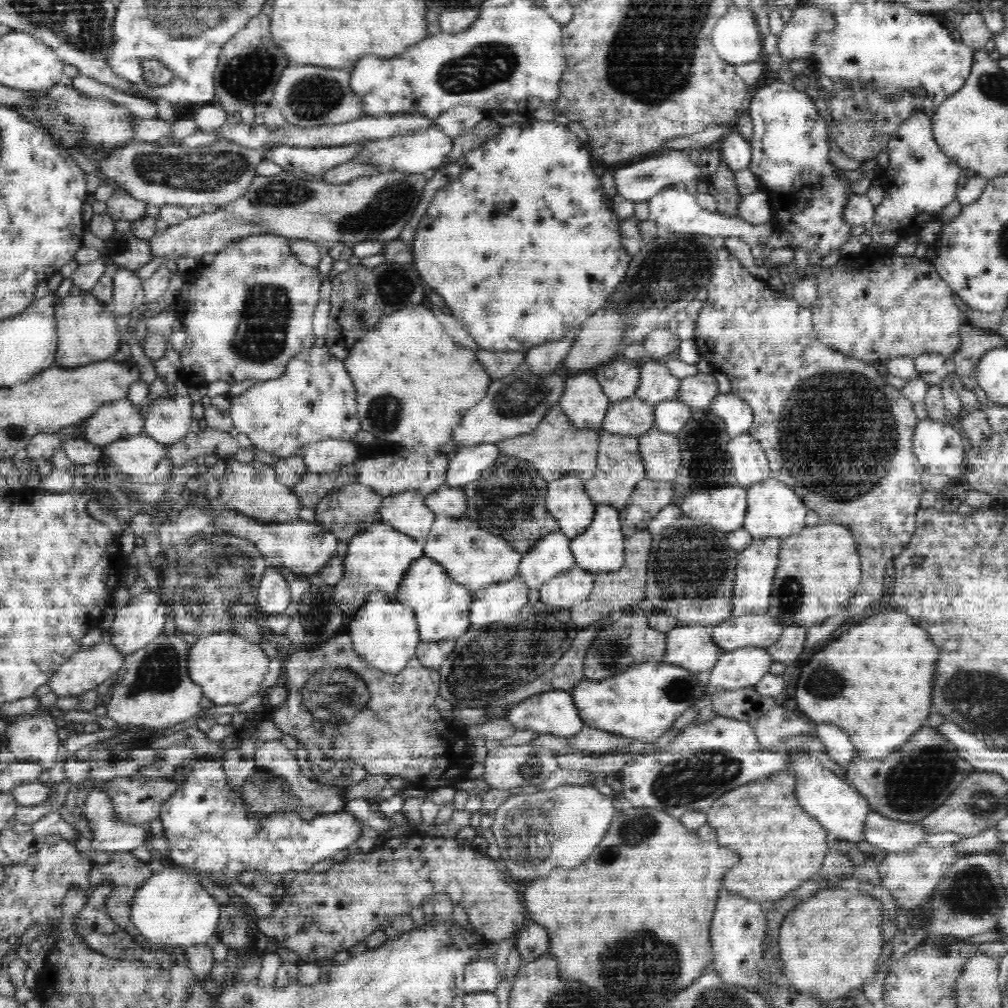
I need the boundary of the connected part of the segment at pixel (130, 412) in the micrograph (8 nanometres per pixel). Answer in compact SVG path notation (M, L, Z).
M127 399L106 403L84 421L84 441L103 451L113 441L144 434L145 419L140 407Z

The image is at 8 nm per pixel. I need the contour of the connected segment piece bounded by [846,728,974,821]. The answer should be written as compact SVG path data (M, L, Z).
M924 728L892 752L892 756L882 760L854 758L846 770L846 781L863 793L872 811L892 820L921 821L942 806L973 771L972 765L959 755L955 745L938 736L936 730Z

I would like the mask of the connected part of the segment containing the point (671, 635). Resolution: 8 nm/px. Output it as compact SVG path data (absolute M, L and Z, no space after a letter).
M702 624L676 625L665 633L667 651L663 662L678 664L694 672L710 670L724 650L712 640L711 627Z

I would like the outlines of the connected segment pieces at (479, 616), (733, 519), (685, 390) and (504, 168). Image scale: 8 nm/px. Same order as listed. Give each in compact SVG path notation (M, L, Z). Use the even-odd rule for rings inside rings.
M516 574L510 580L490 584L474 592L468 611L471 628L508 620L528 603L528 588L523 578Z
M736 484L689 494L686 498L678 496L677 502L682 515L725 533L743 528L748 508L747 489Z
M698 373L680 381L676 399L692 410L708 409L719 394L718 383L711 373Z
M532 121L512 124L504 127L480 148L472 149L466 156L466 166L461 168L459 177L449 182L444 188L435 192L430 200L425 215L417 225L413 239L413 265L424 282L428 291L435 291L446 302L449 312L462 323L480 349L503 350L504 352L520 352L530 350L544 342L554 342L564 336L572 328L581 328L594 312L608 302L607 298L615 288L623 282L632 256L622 245L622 236L618 228L618 218L612 212L612 200L602 190L600 178L592 172L592 155L580 139L568 129L555 121Z

